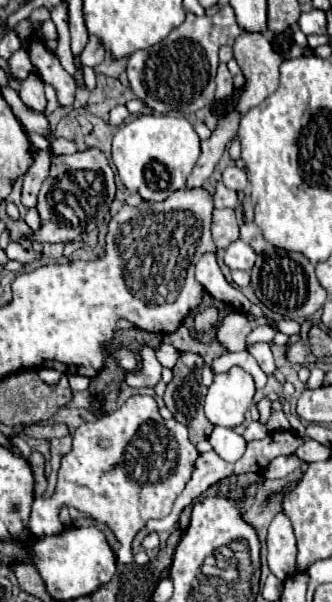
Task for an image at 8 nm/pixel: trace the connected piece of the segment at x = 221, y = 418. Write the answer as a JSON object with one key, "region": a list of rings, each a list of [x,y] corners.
{"region":[[[234,366],[228,373],[215,375],[214,383],[208,387],[208,395],[204,401],[204,413],[212,425],[234,429],[236,425],[240,425],[244,421],[244,413],[248,411],[248,407],[254,399],[254,393],[256,391],[254,391],[252,377],[242,367]]]}

